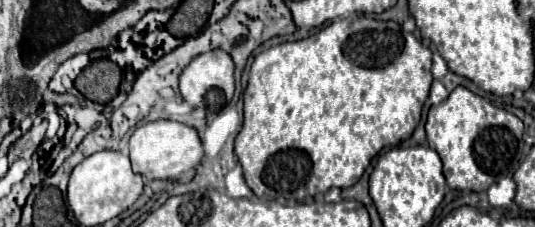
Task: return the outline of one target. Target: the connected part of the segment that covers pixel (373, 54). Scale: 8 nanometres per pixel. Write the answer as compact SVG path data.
M350 17L350 19L336 19L330 25L326 25L320 33L310 35L308 39L300 39L300 41L292 41L292 43L282 43L276 47L270 47L266 51L262 51L250 69L250 79L248 79L248 87L244 91L244 125L242 131L236 137L236 147L234 153L244 169L244 179L246 185L252 189L252 193L258 199L264 201L276 201L280 205L296 205L302 203L308 197L314 197L318 193L326 193L330 187L338 187L338 189L346 189L352 187L362 173L366 171L366 167L370 165L370 161L386 147L398 147L400 143L404 143L406 139L410 139L410 135L414 133L418 121L420 121L420 113L424 107L424 101L428 97L430 85L432 85L432 53L428 47L424 47L412 33L404 31L398 23L394 21L376 21L376 19L366 19L366 17Z

